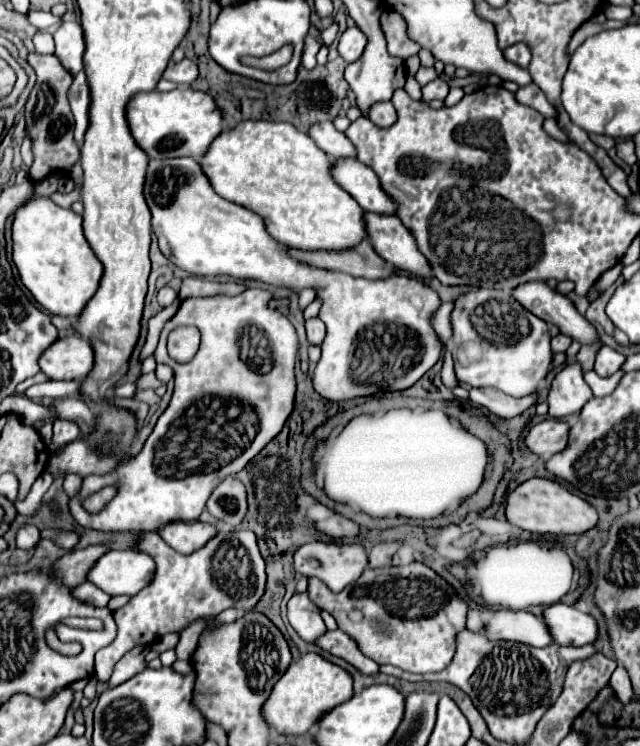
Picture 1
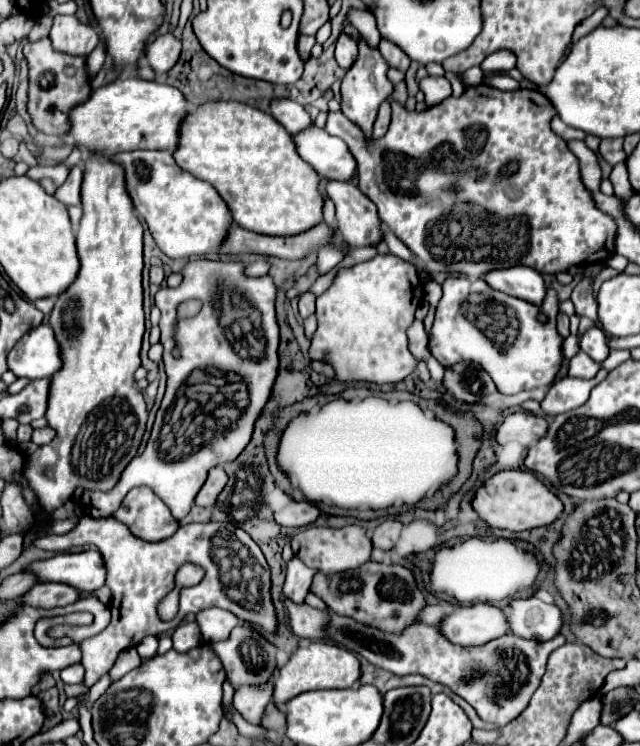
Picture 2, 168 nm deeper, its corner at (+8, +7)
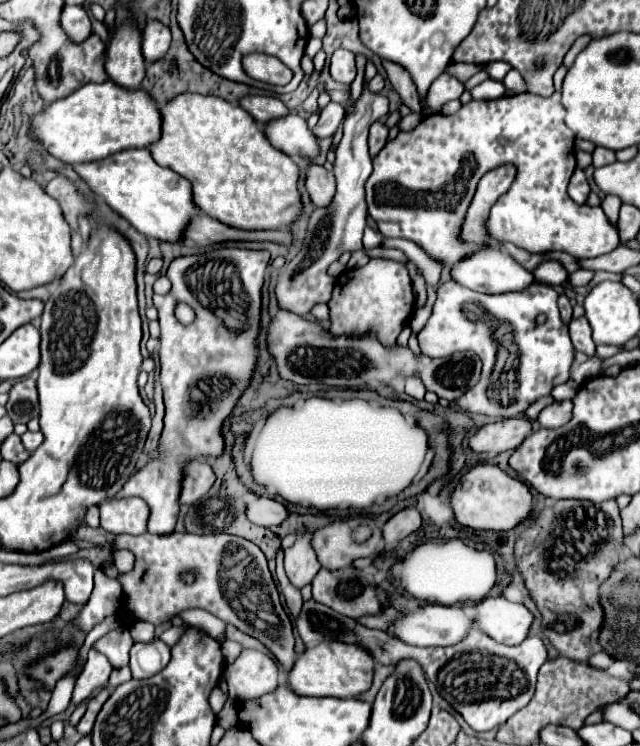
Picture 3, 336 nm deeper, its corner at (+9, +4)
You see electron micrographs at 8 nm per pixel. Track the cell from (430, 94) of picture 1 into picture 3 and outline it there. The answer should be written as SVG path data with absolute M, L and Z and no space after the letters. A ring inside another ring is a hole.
M443 72L441 76L437 76L429 88L429 94L425 98L427 106L431 106L435 112L441 110L441 106L449 100L457 100L463 94L465 86L461 80L457 80L455 76Z

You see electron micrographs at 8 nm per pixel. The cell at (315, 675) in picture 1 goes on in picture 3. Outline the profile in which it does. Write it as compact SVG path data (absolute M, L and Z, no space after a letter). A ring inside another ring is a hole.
M321 642L313 648L307 648L295 662L289 672L289 686L293 692L301 696L333 696L333 698L355 698L371 688L373 682L375 660L359 648L359 644L343 644L343 642Z

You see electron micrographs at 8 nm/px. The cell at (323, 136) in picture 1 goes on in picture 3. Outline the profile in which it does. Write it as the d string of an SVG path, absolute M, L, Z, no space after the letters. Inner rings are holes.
M243 96L243 100L239 100L239 106L247 110L259 124L289 114L287 106L281 100L269 96Z

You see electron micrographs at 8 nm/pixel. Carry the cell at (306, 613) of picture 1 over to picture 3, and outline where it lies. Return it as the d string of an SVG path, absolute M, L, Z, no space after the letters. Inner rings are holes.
M305 532L291 548L285 550L285 572L295 588L303 588L305 584L311 584L319 568L321 564L311 548L311 532Z

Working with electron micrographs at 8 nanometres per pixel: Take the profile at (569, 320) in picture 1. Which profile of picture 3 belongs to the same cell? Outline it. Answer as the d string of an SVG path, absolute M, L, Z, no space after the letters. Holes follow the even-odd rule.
M483 248L473 252L471 256L465 256L457 264L451 266L451 278L465 288L483 292L483 294L501 294L501 292L517 292L533 284L533 274L521 268L507 252L499 248Z

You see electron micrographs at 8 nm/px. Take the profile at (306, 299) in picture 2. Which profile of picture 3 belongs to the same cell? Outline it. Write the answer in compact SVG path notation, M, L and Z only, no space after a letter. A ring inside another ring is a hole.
M365 84L365 90L361 94L361 98L357 102L347 102L347 118L345 118L345 126L343 126L343 138L337 146L337 156L335 156L335 162L333 162L333 174L335 174L335 180L337 180L337 190L335 190L335 196L331 200L331 204L327 208L315 208L309 216L309 224L307 224L307 234L303 238L303 244L301 244L301 250L299 254L289 260L279 276L277 276L277 284L275 284L275 298L277 298L277 306L283 308L283 310L289 310L289 312L295 312L297 316L305 316L309 314L309 310L319 304L319 302L329 302L331 298L331 292L333 292L333 278L329 278L327 274L327 268L339 260L339 256L343 252L355 252L355 250L363 250L369 258L387 258L387 250L365 250L363 248L363 242L361 242L361 236L363 236L363 228L365 228L365 218L367 218L367 202L365 202L365 182L371 174L371 156L369 156L369 150L367 150L367 134L369 134L369 126L383 118L385 114L389 112L389 100L381 94L373 94L367 90L367 84Z

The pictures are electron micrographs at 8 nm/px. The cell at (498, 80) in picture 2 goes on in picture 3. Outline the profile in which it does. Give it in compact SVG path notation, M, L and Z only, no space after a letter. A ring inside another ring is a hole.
M485 80L479 86L471 88L471 98L473 100L493 100L493 98L501 98L505 94L505 86L497 80Z

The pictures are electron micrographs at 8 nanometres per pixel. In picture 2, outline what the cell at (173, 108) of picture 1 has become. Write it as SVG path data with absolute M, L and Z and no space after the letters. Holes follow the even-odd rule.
M140 77L116 79L72 109L72 129L68 133L68 141L86 145L90 153L104 153L108 157L134 149L174 151L176 145L180 145L178 133L186 115L188 101L176 87L144 81Z

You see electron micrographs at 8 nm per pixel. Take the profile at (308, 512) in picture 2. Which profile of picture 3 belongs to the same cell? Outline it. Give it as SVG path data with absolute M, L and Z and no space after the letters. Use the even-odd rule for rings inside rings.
M257 498L247 502L247 518L257 526L277 526L287 518L287 508L273 498Z

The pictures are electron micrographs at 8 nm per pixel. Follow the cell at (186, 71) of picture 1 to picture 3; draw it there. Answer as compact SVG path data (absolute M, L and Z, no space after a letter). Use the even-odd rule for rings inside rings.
M149 20L143 28L143 50L145 50L145 60L147 62L155 62L159 58L163 58L169 50L169 44L171 44L171 32L169 28L159 22L159 20Z

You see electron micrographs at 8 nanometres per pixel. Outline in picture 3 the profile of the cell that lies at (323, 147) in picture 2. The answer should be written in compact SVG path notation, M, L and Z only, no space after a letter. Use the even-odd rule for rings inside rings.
M287 114L283 120L275 120L275 124L263 124L263 132L271 146L289 156L305 156L315 160L319 154L317 138L307 128L307 122L297 114Z

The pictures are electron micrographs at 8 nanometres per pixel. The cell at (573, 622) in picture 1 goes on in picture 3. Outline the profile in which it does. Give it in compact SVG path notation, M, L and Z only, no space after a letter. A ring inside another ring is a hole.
M487 596L473 604L475 628L491 636L499 644L515 646L529 636L533 614L515 602L507 602L501 596Z

